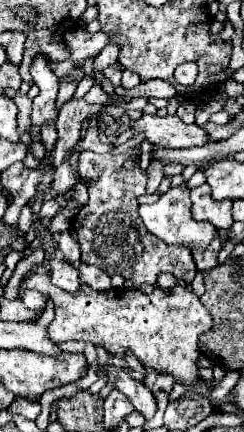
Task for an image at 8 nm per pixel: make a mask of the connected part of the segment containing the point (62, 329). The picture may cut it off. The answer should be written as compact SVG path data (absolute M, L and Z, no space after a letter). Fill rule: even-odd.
M32 274L20 284L18 298L24 296L24 288L34 288L46 294L54 308L56 316L48 326L48 336L54 342L66 340L82 340L102 346L112 356L126 354L126 350L134 352L142 364L150 370L160 370L172 374L176 382L184 382L186 390L200 392L210 398L210 388L202 386L198 380L196 360L198 352L198 336L212 328L212 316L202 306L200 298L188 292L184 286L172 288L172 294L166 294L162 288L156 288L152 294L144 294L140 290L128 288L112 288L106 292L96 292L86 284L80 286L80 292L64 292L50 282L48 274Z

